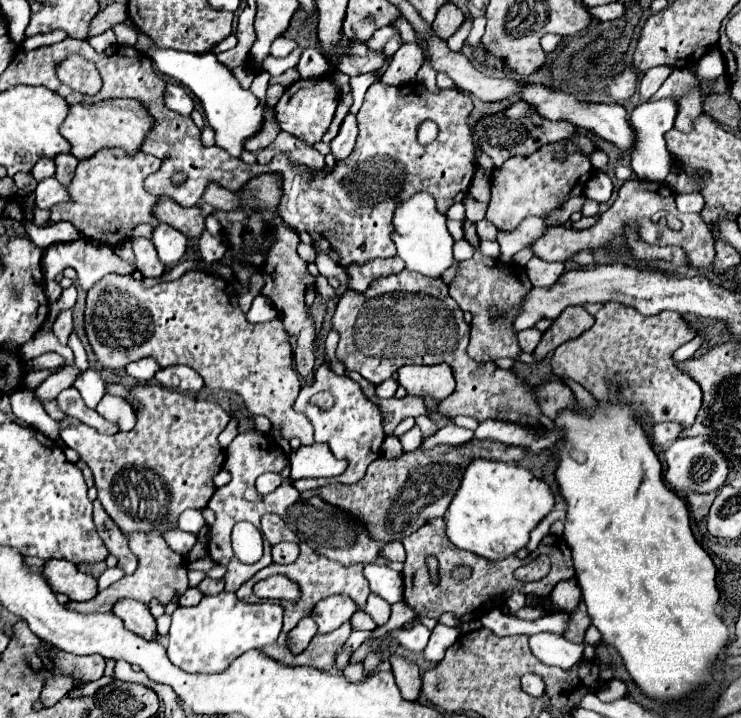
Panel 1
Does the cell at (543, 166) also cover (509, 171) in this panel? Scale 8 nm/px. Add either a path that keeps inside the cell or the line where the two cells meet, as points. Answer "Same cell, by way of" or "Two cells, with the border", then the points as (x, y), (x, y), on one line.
Same cell, by way of (525, 188)

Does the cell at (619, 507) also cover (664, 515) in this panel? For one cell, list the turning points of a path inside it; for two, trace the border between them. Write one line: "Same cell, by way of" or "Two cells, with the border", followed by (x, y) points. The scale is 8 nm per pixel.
Same cell, by way of (650, 528)

